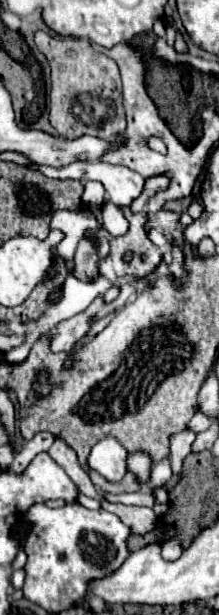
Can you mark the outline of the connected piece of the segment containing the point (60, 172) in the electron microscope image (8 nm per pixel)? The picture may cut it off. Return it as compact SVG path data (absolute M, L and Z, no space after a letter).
M74 161L66 167L32 167L54 179L88 179L100 181L108 199L120 207L130 207L132 199L142 193L144 177L124 165L110 165L102 161Z

